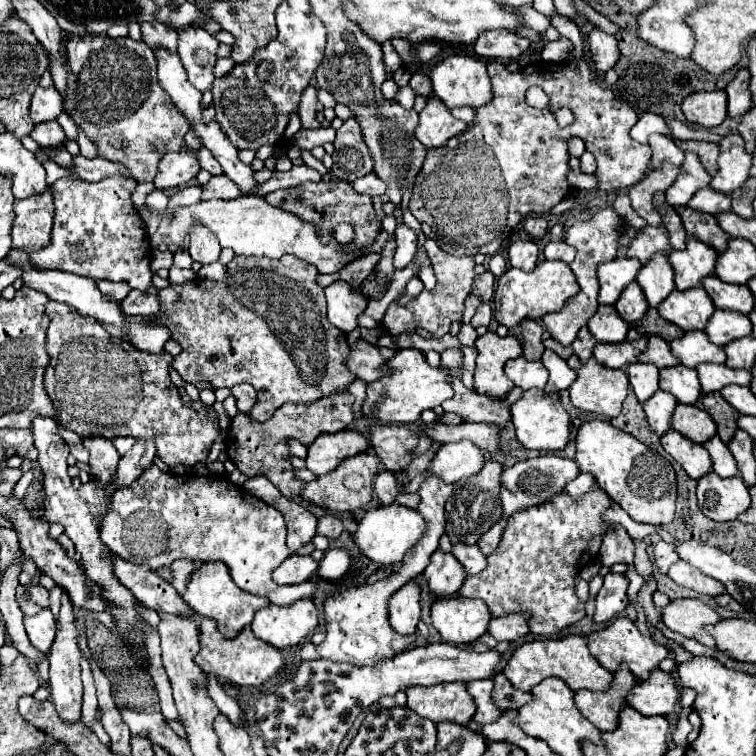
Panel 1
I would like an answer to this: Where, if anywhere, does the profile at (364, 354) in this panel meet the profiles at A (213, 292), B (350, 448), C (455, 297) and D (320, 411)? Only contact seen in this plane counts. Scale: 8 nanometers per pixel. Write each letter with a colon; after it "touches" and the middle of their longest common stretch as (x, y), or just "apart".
A: touches (346, 366)
B: apart
C: apart
D: apart

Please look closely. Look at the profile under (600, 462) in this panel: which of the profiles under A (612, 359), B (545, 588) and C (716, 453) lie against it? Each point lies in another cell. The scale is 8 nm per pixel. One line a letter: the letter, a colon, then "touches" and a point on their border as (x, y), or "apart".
A: apart
B: touches (604, 491)
C: apart

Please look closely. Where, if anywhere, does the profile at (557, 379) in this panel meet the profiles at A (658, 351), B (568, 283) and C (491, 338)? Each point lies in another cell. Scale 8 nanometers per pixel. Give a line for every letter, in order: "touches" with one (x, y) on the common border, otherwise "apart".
A: apart
B: apart
C: apart

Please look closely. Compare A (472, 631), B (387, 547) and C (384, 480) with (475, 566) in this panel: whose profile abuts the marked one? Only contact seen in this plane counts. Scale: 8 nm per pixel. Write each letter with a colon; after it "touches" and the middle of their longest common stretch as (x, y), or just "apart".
A: apart
B: apart
C: apart

